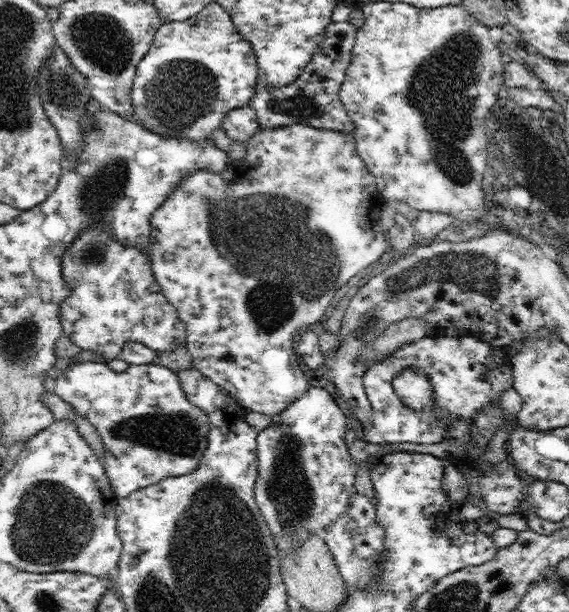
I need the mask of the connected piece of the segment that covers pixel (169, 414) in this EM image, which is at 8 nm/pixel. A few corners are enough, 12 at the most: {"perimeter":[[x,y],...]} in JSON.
{"perimeter":[[72,362],[116,498],[194,472],[210,419],[162,364]]}

